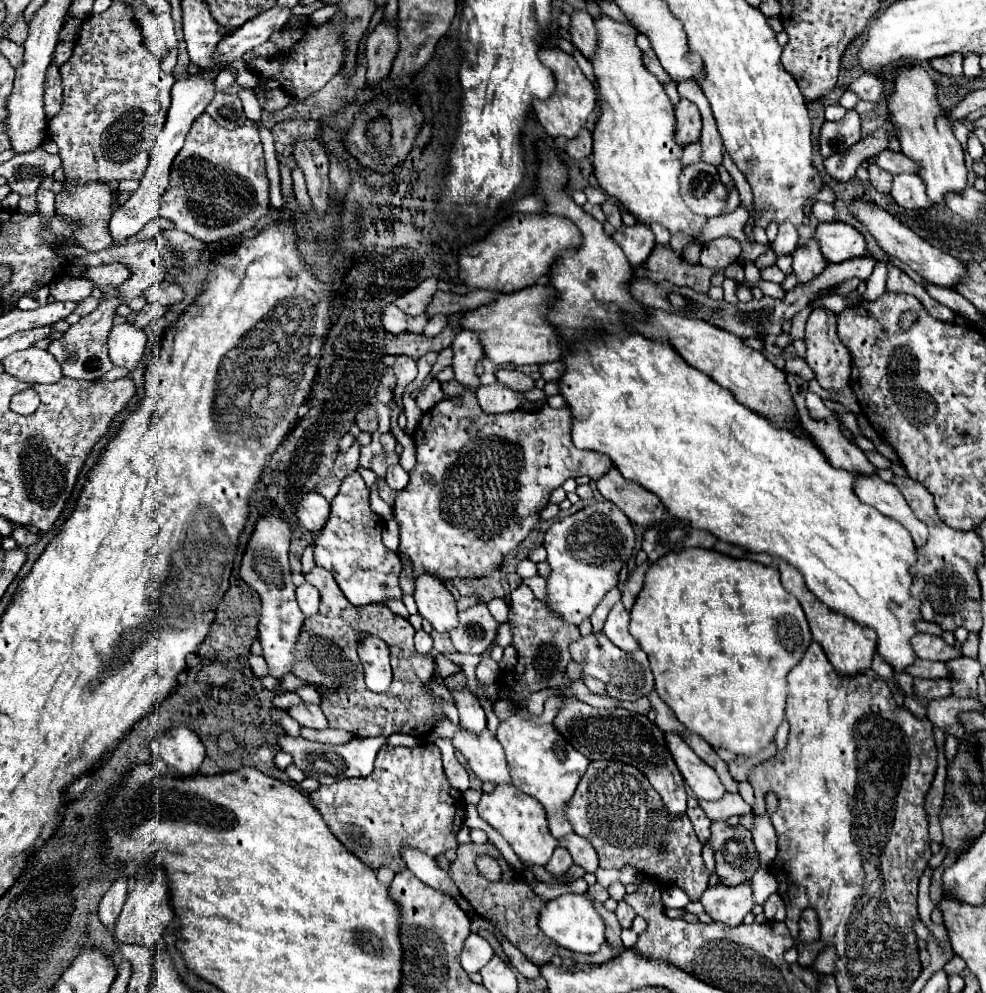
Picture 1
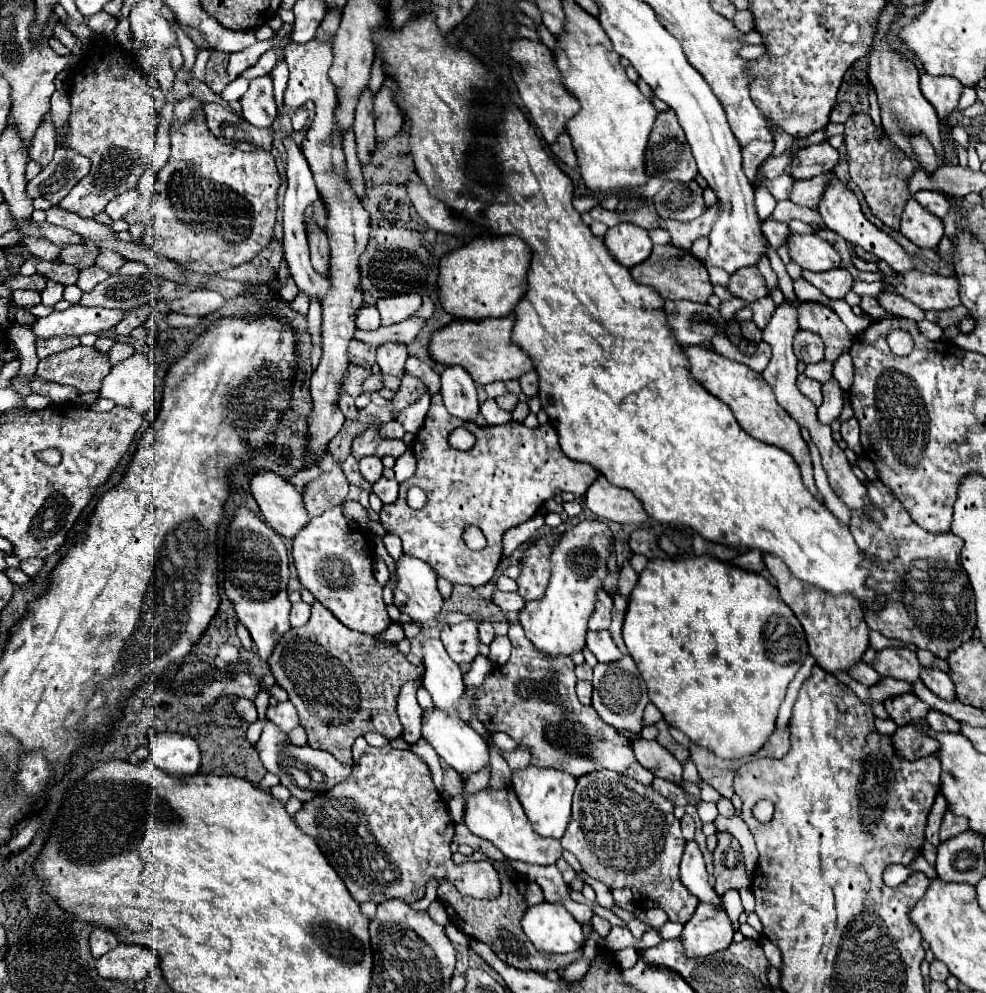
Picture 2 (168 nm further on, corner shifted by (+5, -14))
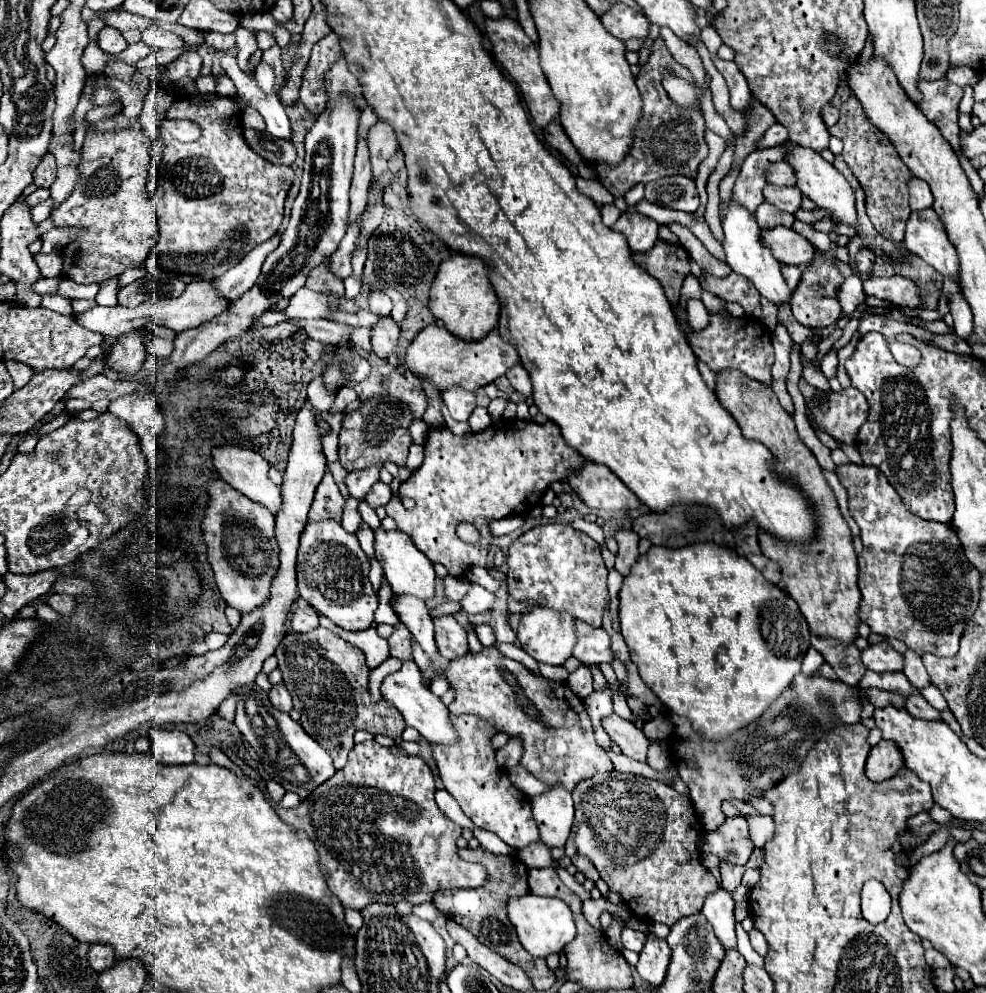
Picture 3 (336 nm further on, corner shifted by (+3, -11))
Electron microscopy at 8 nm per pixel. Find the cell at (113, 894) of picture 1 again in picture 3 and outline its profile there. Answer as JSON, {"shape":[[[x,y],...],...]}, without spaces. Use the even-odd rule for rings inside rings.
{"shape":[[[91,945],[89,949],[89,965],[93,971],[107,971],[109,967],[113,967],[117,963],[115,955],[113,955],[113,947],[109,945]]]}

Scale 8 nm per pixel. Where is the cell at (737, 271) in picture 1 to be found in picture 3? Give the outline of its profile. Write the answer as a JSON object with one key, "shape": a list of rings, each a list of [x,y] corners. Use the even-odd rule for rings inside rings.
{"shape":[[[775,123],[775,125],[763,135],[763,139],[761,139],[761,143],[759,143],[759,149],[781,145],[781,143],[787,141],[787,139],[789,139],[789,129],[783,127],[783,125],[779,125],[779,123]]]}

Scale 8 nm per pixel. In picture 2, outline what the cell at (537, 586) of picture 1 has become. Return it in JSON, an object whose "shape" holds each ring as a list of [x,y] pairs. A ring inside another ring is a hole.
{"shape":[[[495,592],[493,602],[505,612],[519,612],[527,604],[525,598],[521,594],[517,594],[517,592]]]}

